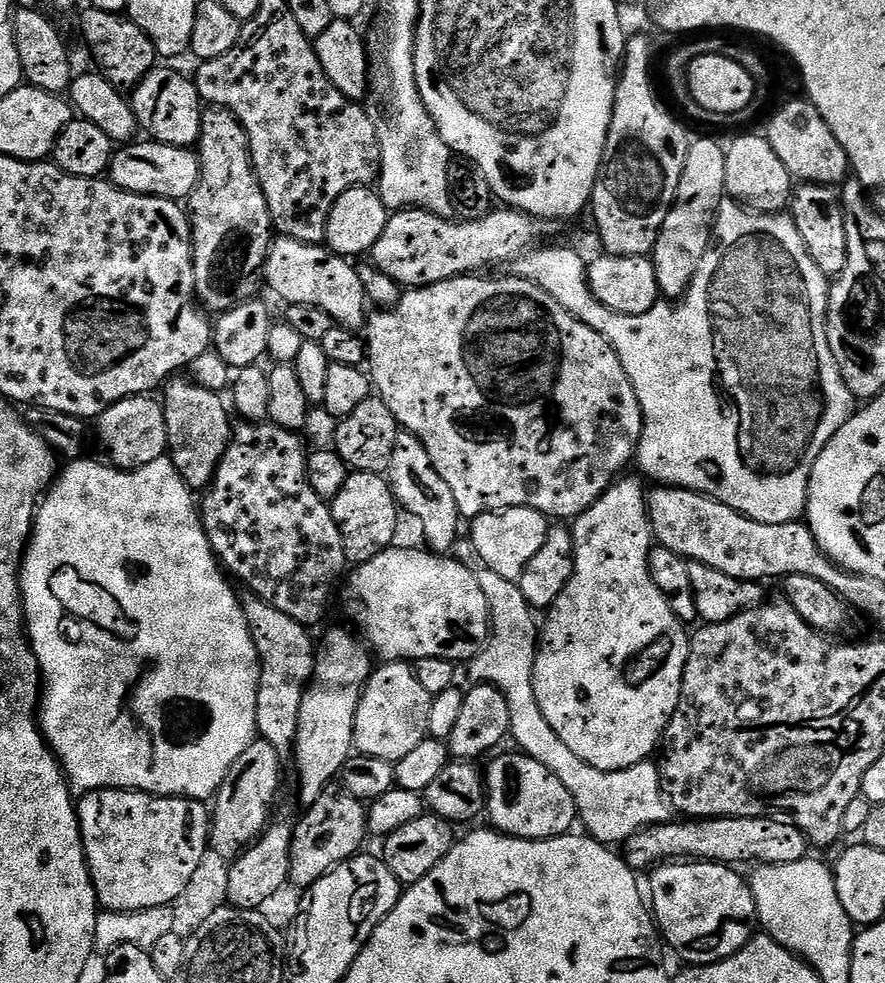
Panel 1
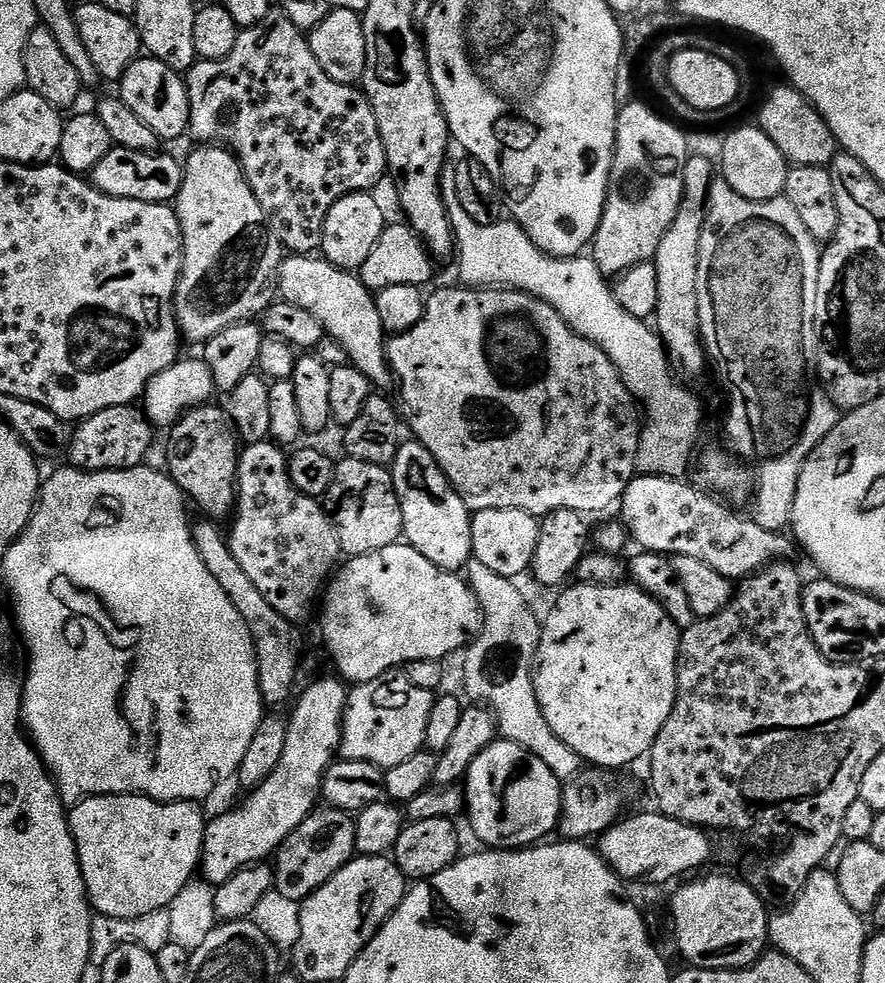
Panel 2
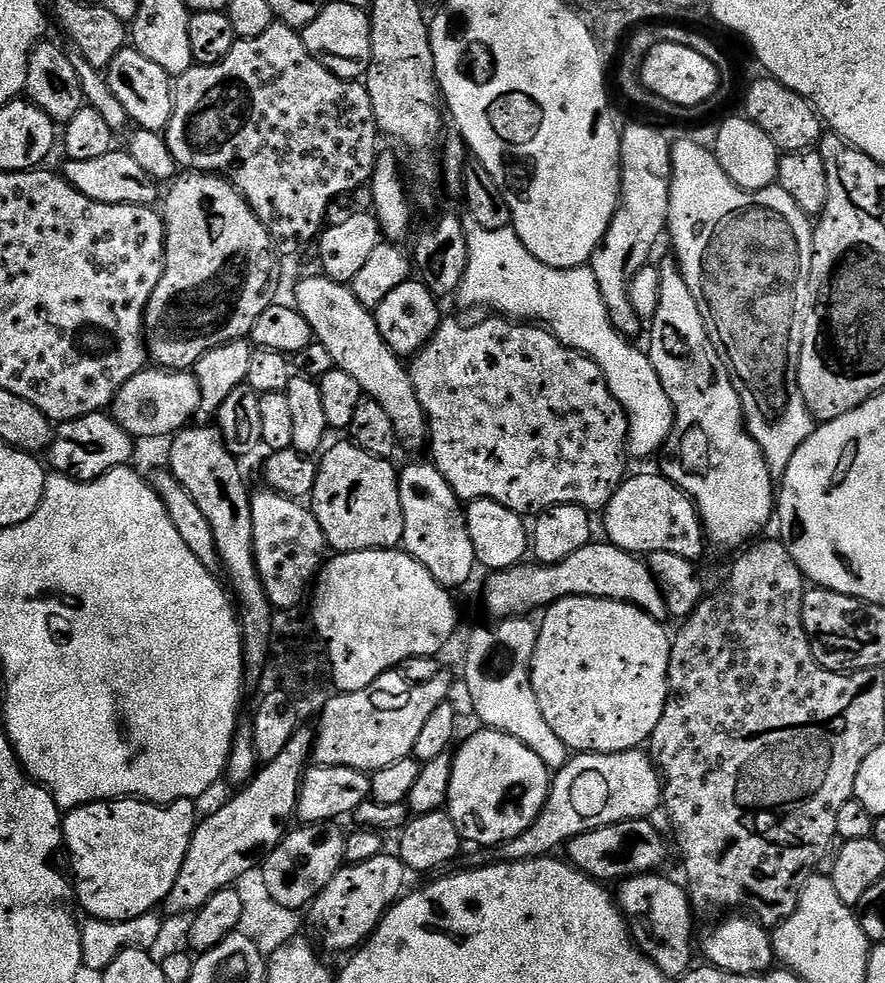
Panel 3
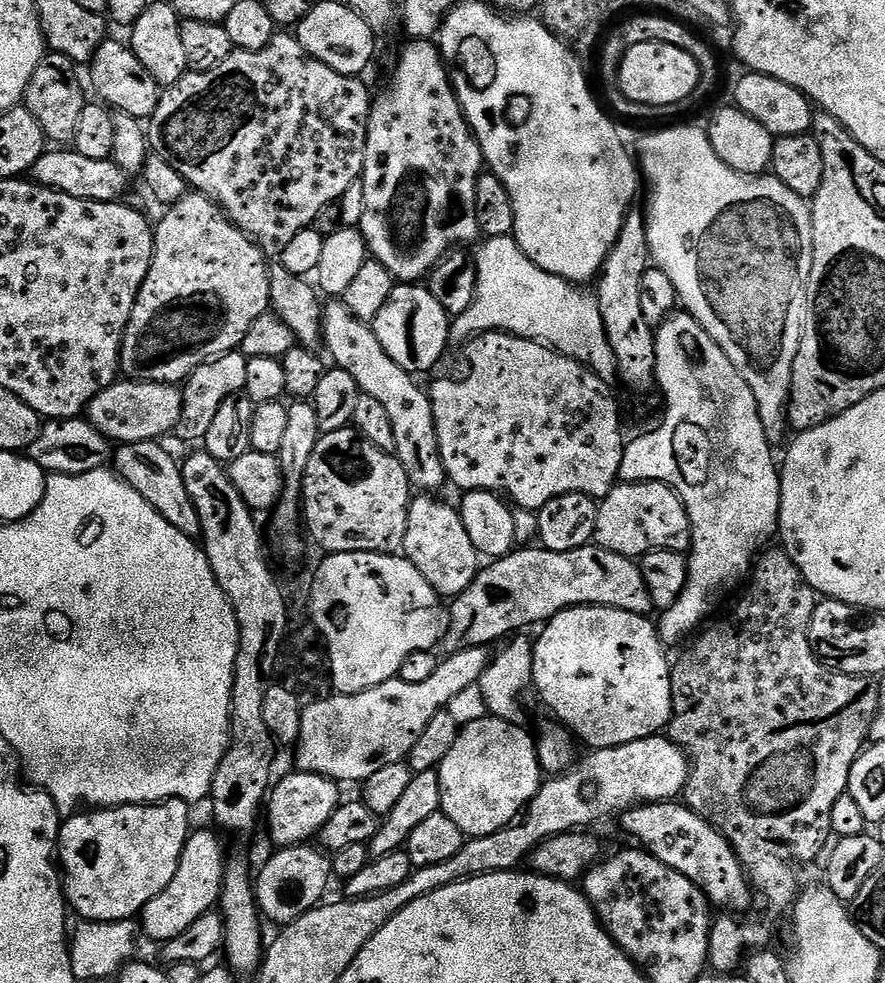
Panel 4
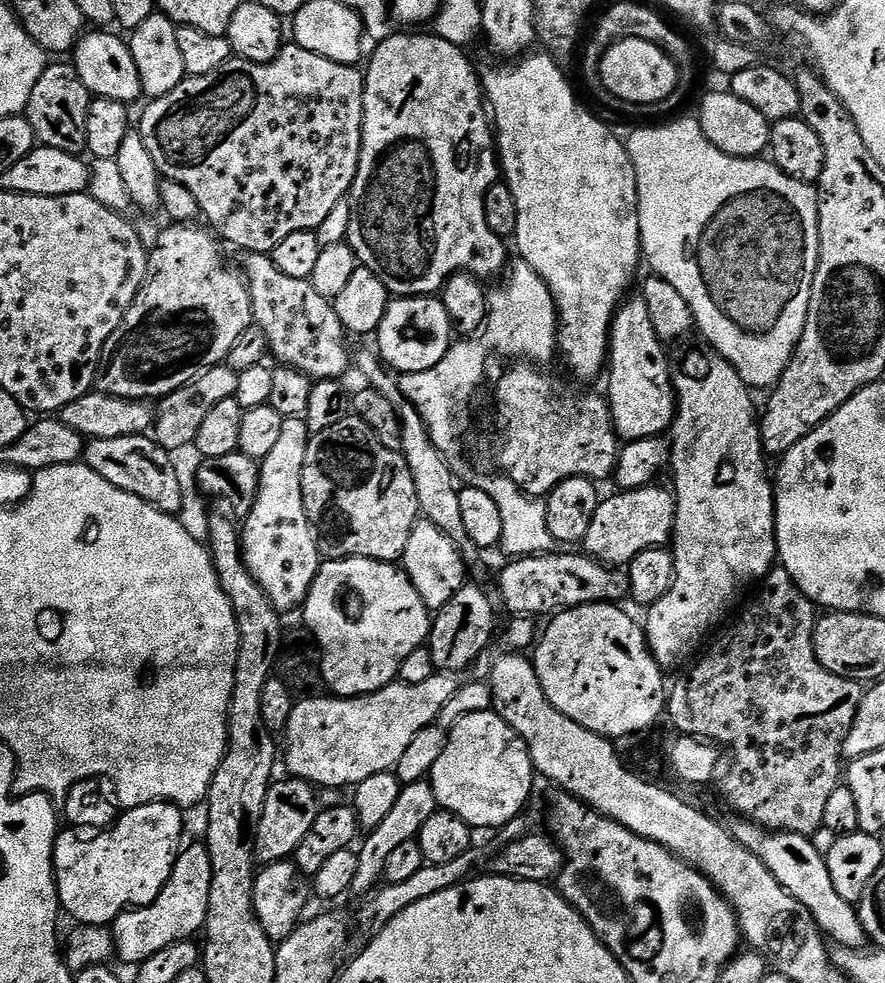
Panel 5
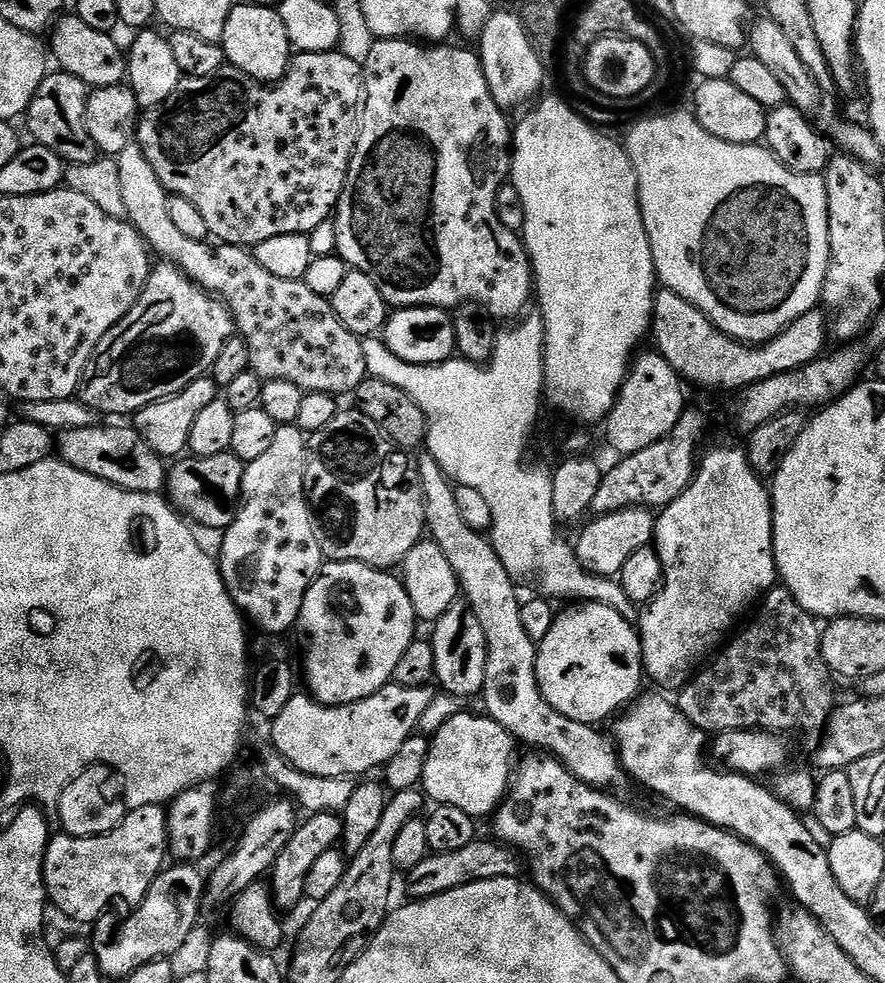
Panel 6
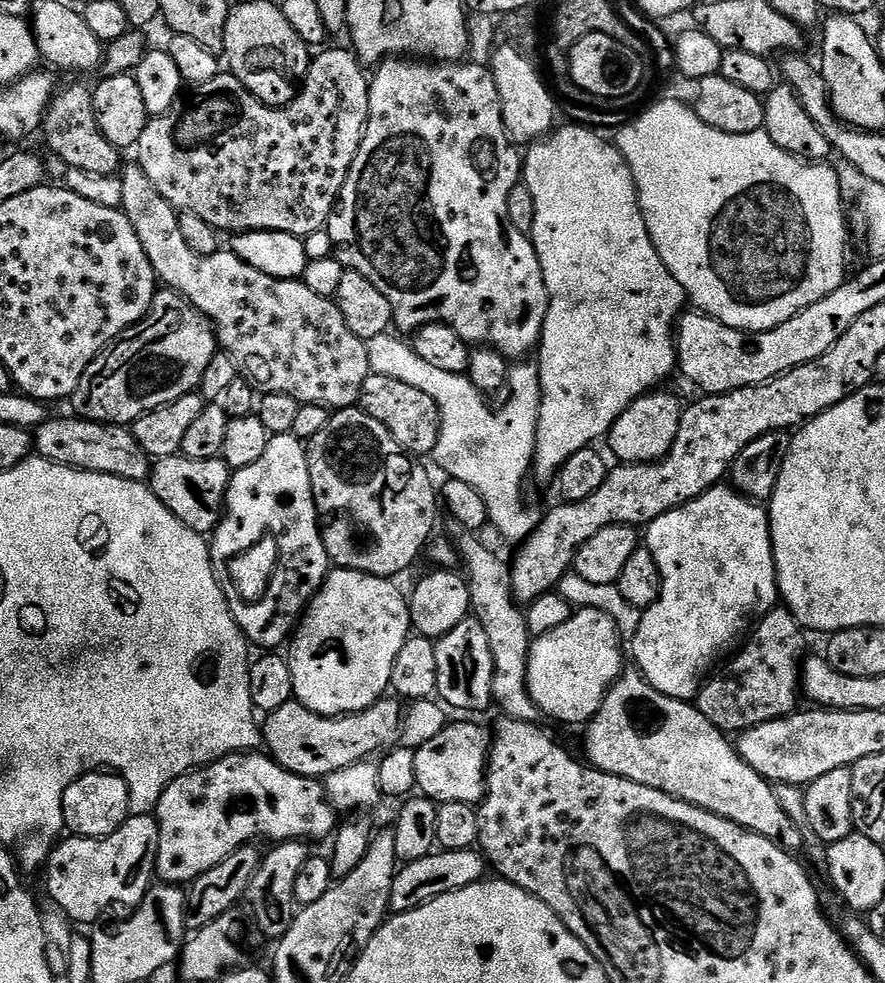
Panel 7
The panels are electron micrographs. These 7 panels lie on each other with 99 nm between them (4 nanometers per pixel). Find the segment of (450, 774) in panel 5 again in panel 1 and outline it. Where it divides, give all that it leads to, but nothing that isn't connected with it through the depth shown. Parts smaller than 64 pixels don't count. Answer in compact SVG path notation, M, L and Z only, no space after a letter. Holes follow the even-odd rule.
M512 750L509 756L499 756L486 769L486 816L492 819L491 827L519 840L553 840L555 836L571 833L572 823L577 823L578 813L570 790L566 790L566 786L562 786L562 782L558 782L558 778L554 778L554 774L550 774L540 760L525 756L519 750Z

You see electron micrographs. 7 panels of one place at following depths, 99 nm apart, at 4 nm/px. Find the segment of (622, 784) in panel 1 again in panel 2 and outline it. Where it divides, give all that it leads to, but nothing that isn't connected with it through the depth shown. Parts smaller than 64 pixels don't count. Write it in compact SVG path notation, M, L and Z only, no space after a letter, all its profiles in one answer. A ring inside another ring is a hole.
M471 559L466 569L466 579L480 603L484 625L480 635L468 645L464 656L464 688L469 701L488 709L496 718L499 735L514 742L530 754L542 758L561 782L567 782L582 770L582 761L554 730L538 706L534 694L532 669L536 658L536 647L540 641L541 617L532 613L526 597L511 576L494 574L494 570L482 566L482 562Z

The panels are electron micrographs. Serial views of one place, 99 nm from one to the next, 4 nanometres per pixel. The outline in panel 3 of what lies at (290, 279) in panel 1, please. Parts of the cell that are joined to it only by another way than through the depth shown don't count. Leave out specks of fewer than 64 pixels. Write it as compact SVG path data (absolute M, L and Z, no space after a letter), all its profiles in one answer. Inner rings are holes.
M323 274L315 275L297 282L294 299L294 307L302 313L306 322L310 322L315 343L326 346L336 367L350 374L350 378L362 386L365 397L378 402L378 406L390 414L390 422L394 422L394 430L402 441L403 451L404 448L408 452L420 452L423 448L425 451L430 436L428 416L422 402L418 402L412 373L405 361L394 350L390 350L378 330L375 315L364 308L358 298L354 298L349 285L334 282Z

